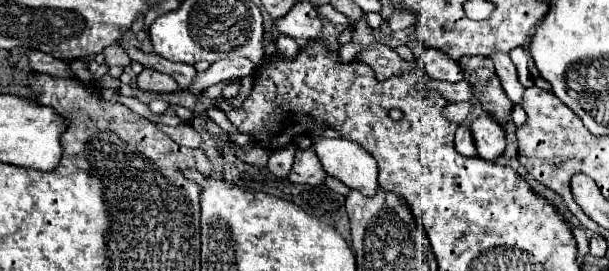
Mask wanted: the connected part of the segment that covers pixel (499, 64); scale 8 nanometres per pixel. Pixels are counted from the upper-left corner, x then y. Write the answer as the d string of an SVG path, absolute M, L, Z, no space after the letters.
M492 52L490 58L492 58L492 62L494 62L496 76L500 78L502 88L504 88L504 92L508 94L508 98L510 98L514 104L522 104L522 96L524 96L524 90L526 90L526 88L520 84L516 66L512 64L510 56L504 54L504 52Z

